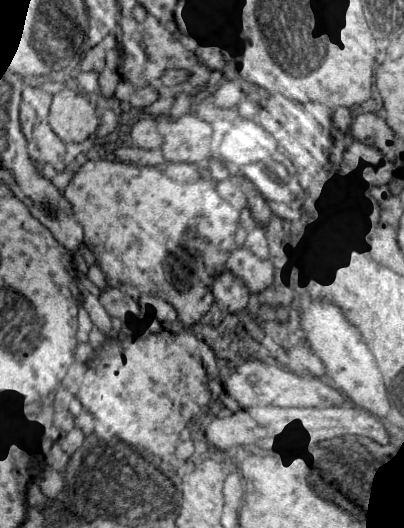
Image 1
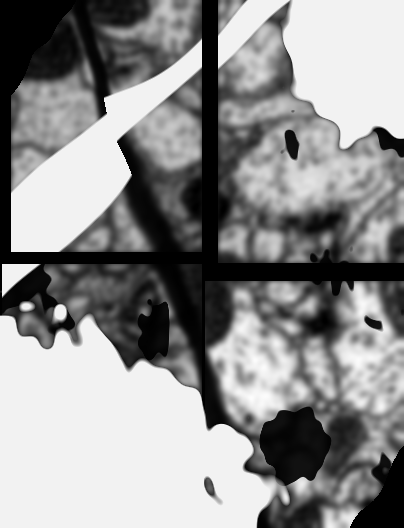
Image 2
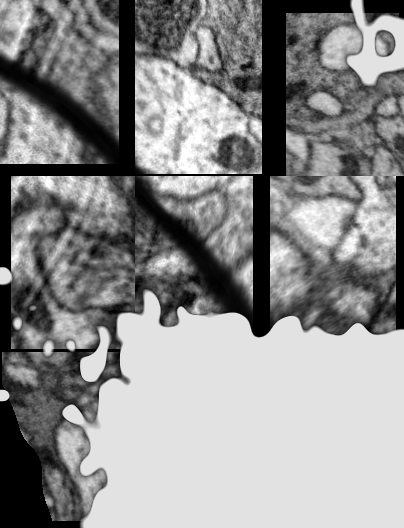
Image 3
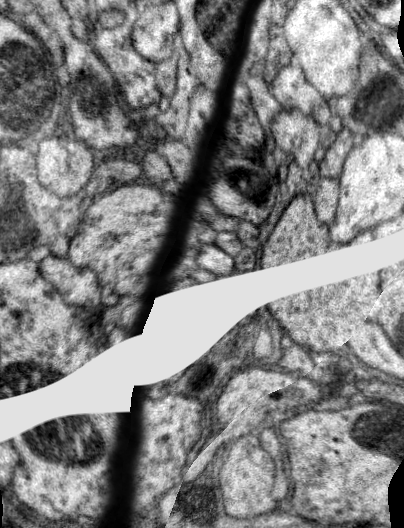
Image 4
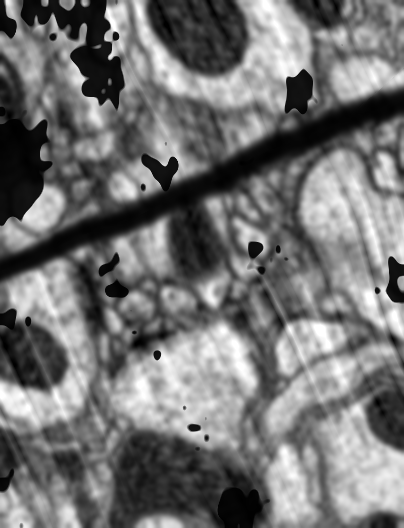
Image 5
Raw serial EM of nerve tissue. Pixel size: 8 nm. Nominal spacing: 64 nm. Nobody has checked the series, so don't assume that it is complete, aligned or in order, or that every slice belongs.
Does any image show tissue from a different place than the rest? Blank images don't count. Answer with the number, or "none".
3

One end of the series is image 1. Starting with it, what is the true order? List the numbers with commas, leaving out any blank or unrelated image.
1, 5, 4, 2

